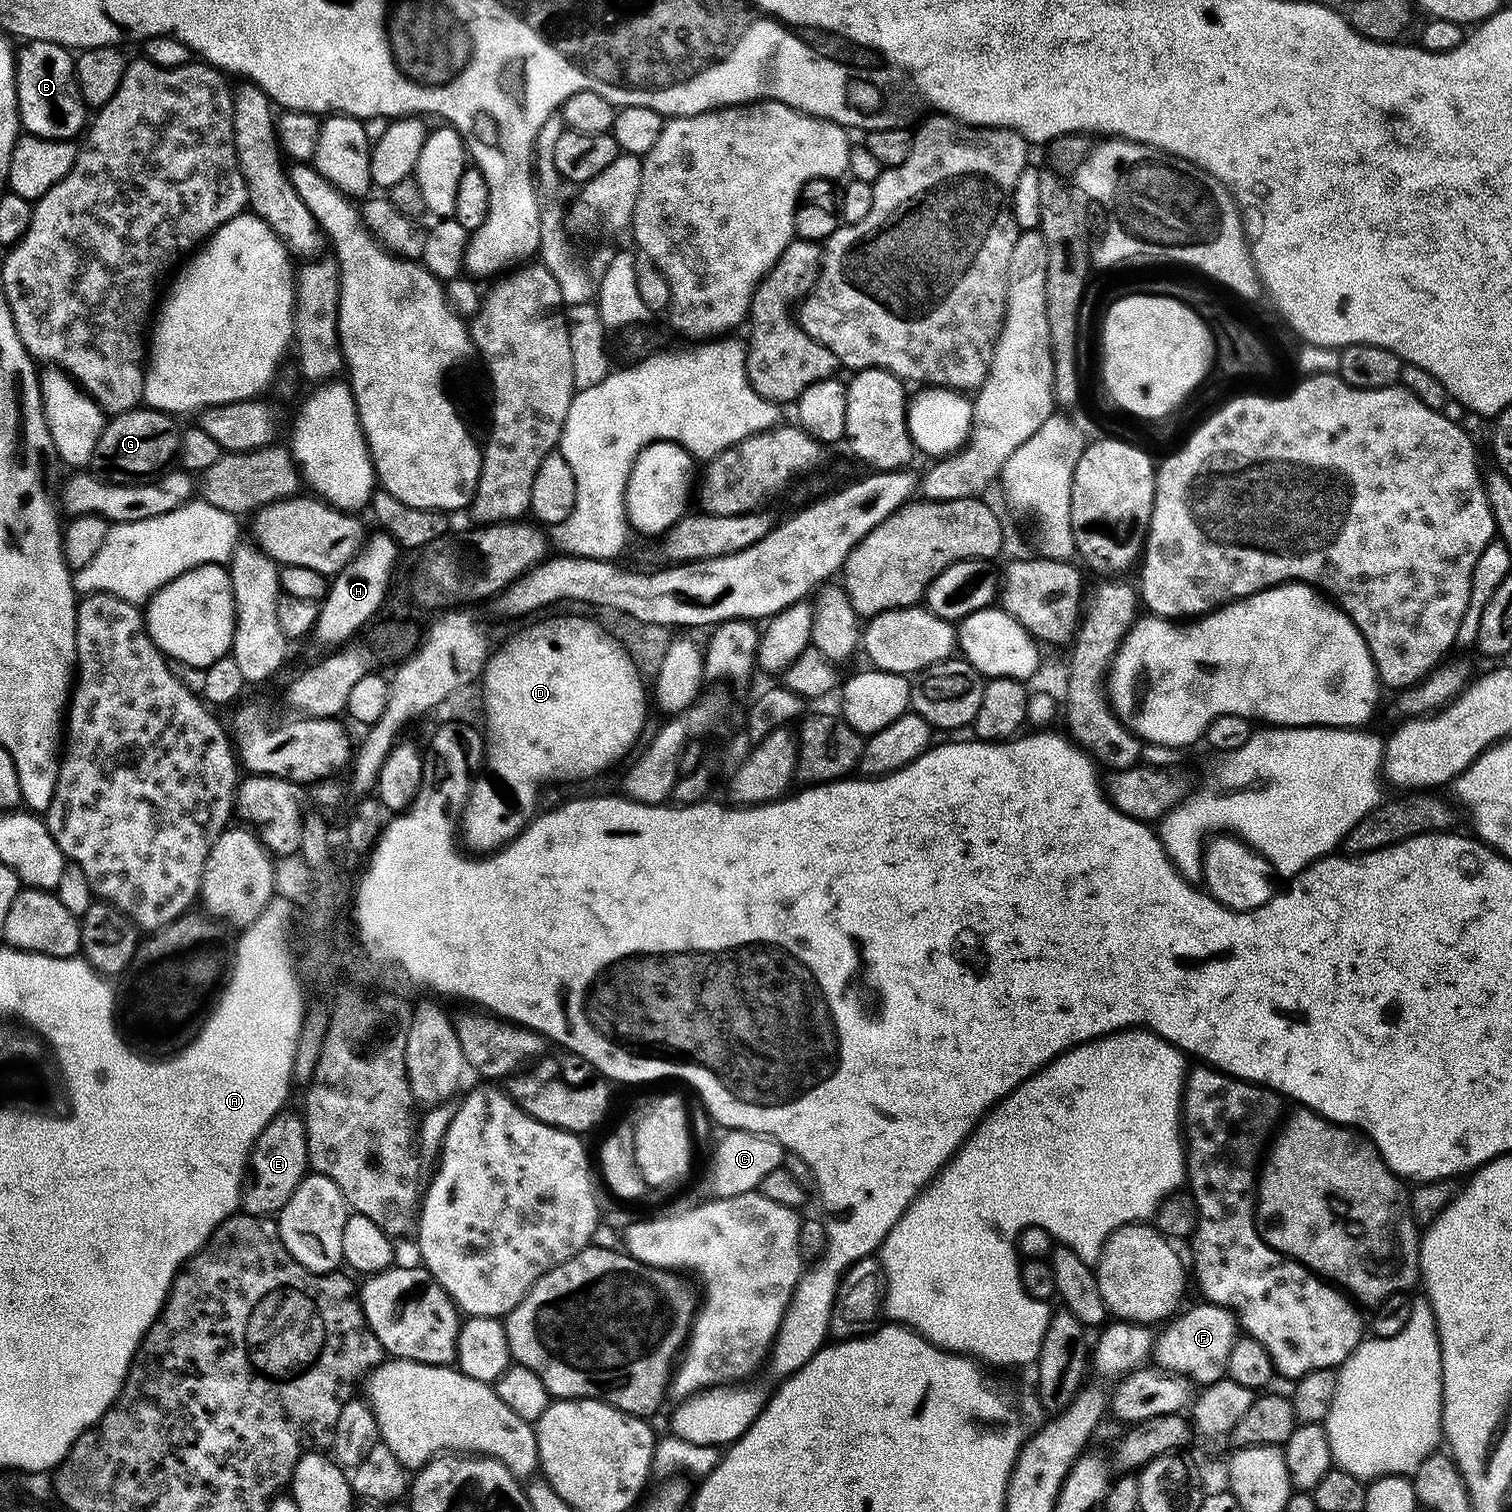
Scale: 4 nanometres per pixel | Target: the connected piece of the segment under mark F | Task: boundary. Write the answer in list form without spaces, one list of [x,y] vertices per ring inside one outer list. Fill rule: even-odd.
[[[1207,1302],[1199,1303],[1193,1308],[1185,1307],[1167,1325],[1169,1328],[1161,1336],[1159,1334],[1155,1337],[1151,1359],[1157,1360],[1161,1364],[1157,1365],[1169,1373],[1179,1374],[1192,1382],[1197,1380],[1197,1385],[1207,1386],[1216,1380],[1225,1379],[1230,1350],[1238,1339],[1238,1321],[1227,1308],[1219,1308],[1217,1304]]]

